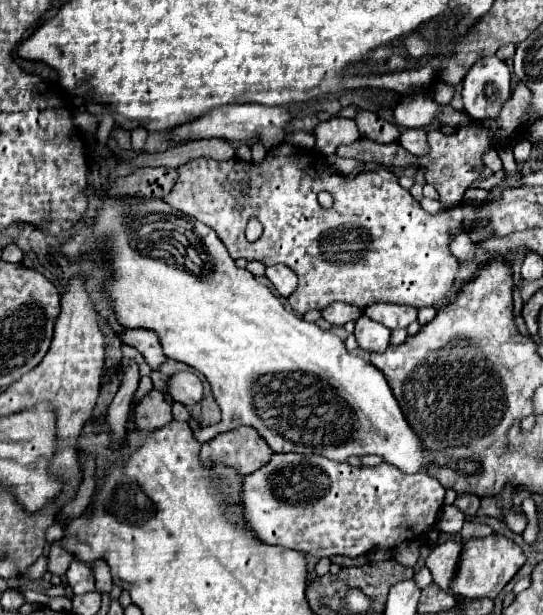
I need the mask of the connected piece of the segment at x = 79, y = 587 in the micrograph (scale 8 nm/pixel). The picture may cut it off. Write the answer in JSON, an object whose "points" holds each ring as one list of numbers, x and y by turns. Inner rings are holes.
{"points":[[72,561,66,577,68,577,68,583,70,583,74,595,84,595,84,593,96,591,96,587,94,587,94,573,92,573,92,569,86,563]]}

